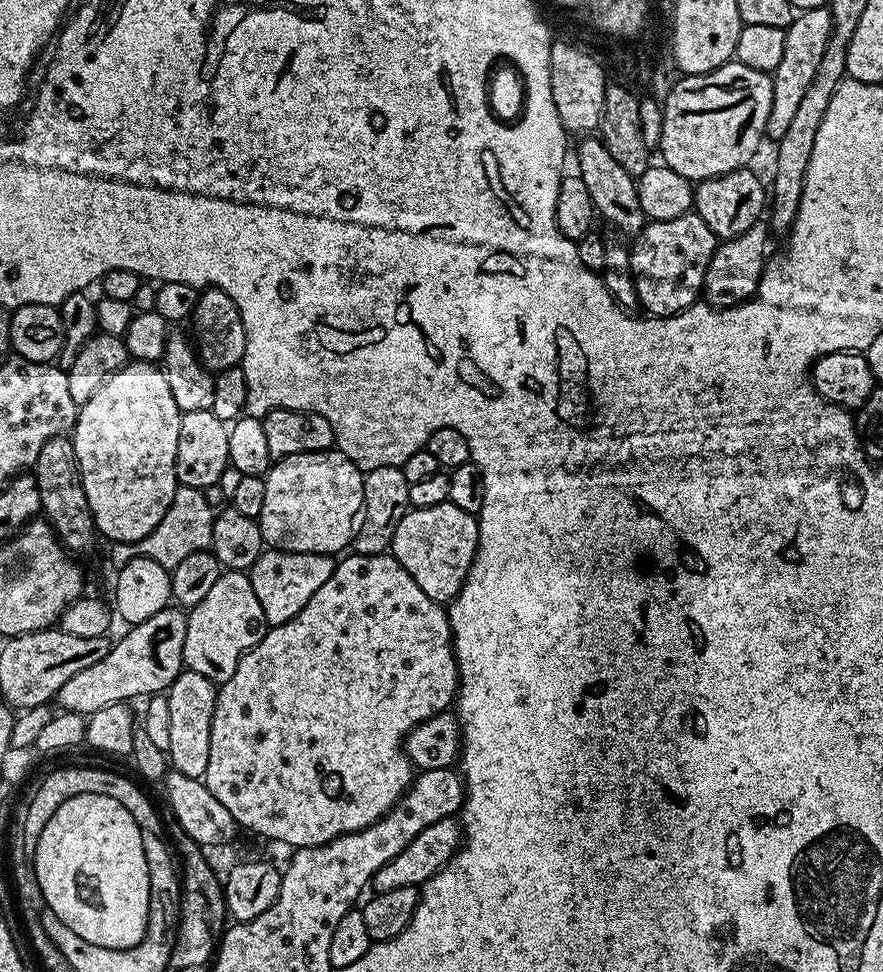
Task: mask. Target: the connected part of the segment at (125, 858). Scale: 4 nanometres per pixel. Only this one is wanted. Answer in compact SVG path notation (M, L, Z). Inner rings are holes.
M78 794L74 798L66 798L66 802L62 802L62 806L58 806L58 810L54 810L50 822L46 822L46 826L38 838L34 849L34 867L36 869L36 885L40 888L47 911L58 914L58 918L66 926L70 926L70 930L74 930L74 934L78 934L78 938L86 938L86 942L94 945L97 950L129 950L128 948L134 947L135 944L136 947L143 945L148 924L148 907L150 906L150 870L146 870L146 850L142 850L142 830L130 814L130 810L126 810L126 806L122 806L122 802L117 802L116 799L110 798L106 794Z

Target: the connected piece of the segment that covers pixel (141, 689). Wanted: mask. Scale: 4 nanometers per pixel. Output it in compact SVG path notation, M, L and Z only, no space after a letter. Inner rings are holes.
M169 606L154 614L154 618L146 618L146 622L131 625L128 633L109 647L102 662L94 662L94 666L80 670L56 691L55 703L60 703L64 707L61 709L68 714L91 714L111 704L132 702L135 696L167 693L185 667L183 643L187 622L183 607Z

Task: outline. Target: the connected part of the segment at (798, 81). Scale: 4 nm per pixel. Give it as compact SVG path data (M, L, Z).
M827 6L823 8L806 8L793 15L792 24L784 29L786 34L786 51L782 54L782 62L778 62L775 72L771 73L774 102L770 102L770 118L766 118L766 136L775 142L786 134L794 113L798 110L810 81L818 70L818 62L822 62L822 54L826 54L826 46L832 37L832 15Z

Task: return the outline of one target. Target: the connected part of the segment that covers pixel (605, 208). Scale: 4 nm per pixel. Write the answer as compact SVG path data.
M588 134L583 137L580 145L575 145L576 164L578 175L582 182L590 190L590 198L594 202L599 219L605 220L612 228L617 228L620 232L625 232L628 238L635 237L636 233L644 229L646 217L642 210L642 202L638 202L638 190L636 181L622 166L618 166L616 159L610 155L610 150L606 150L604 141L599 135Z

